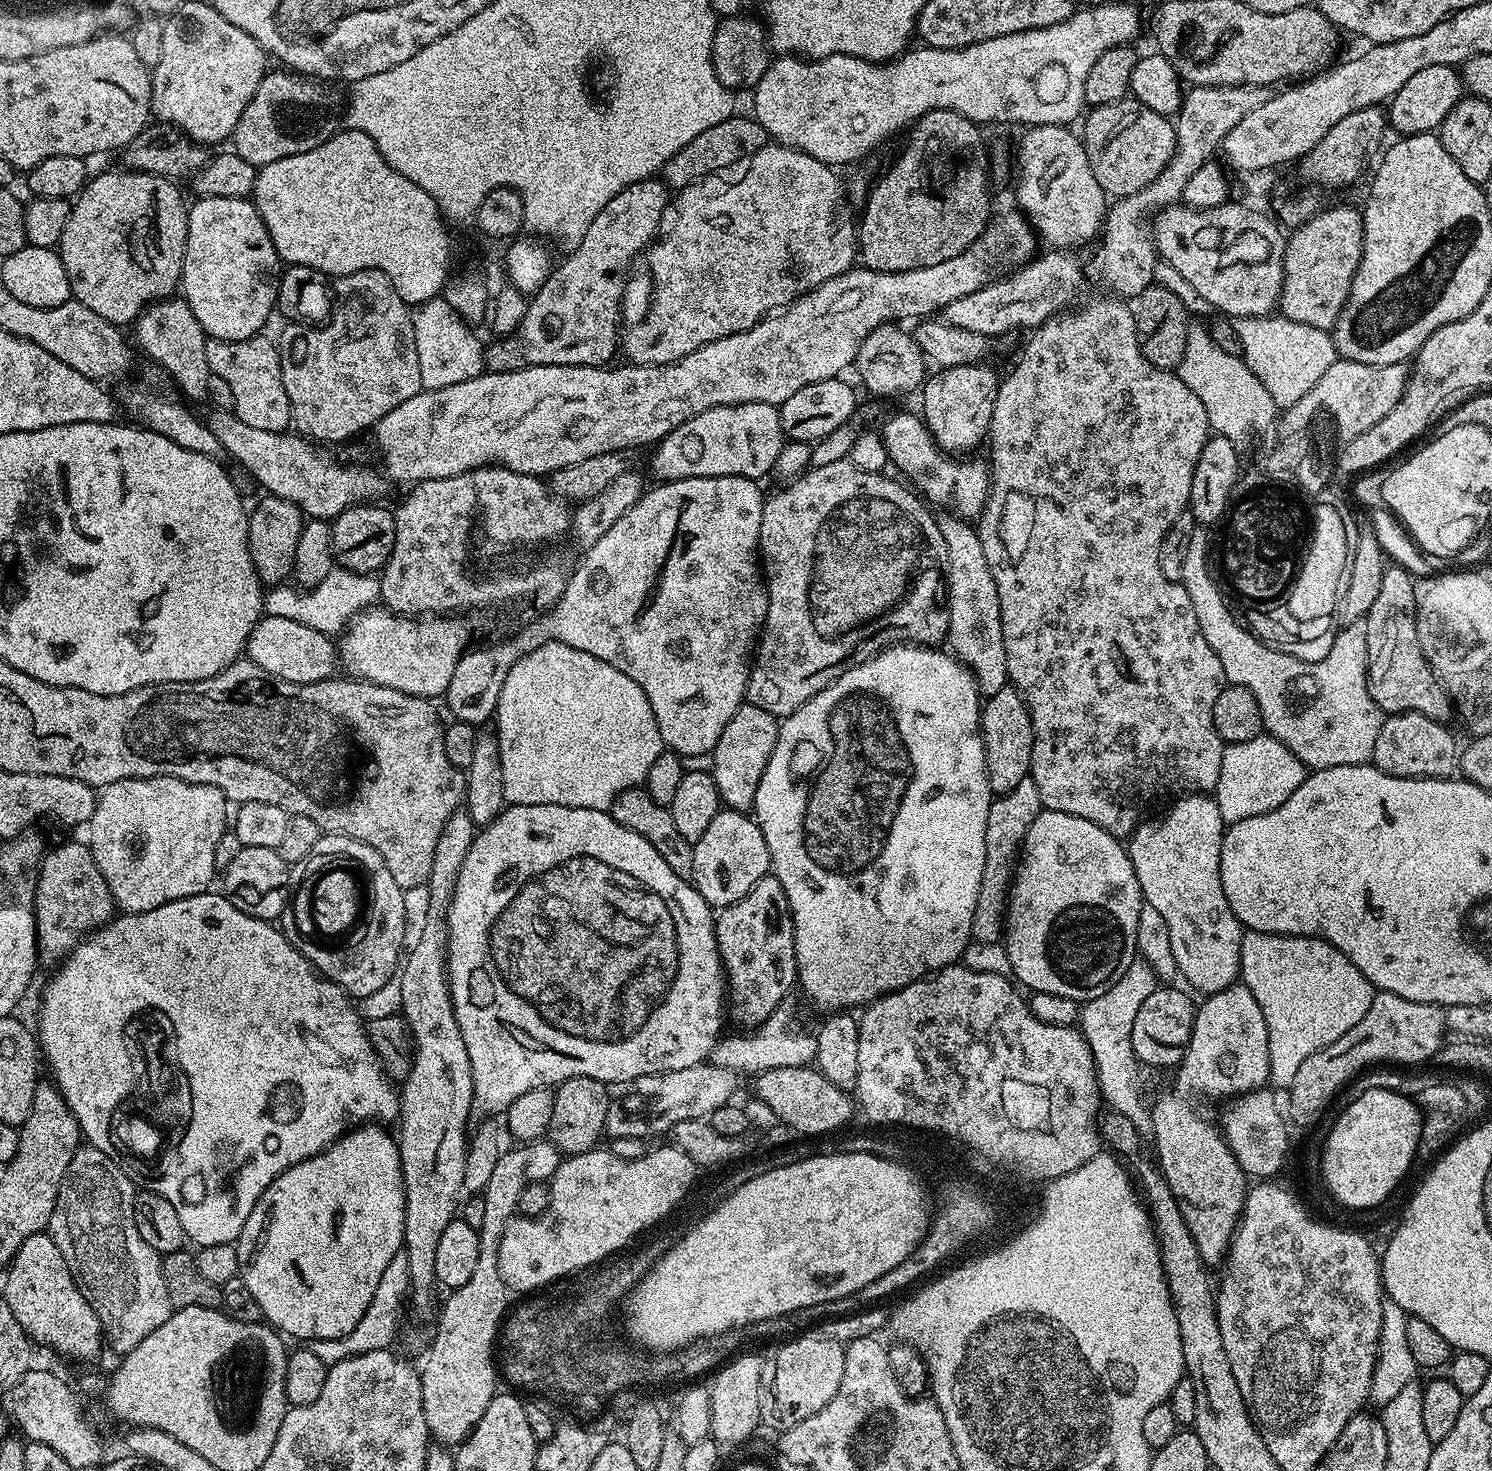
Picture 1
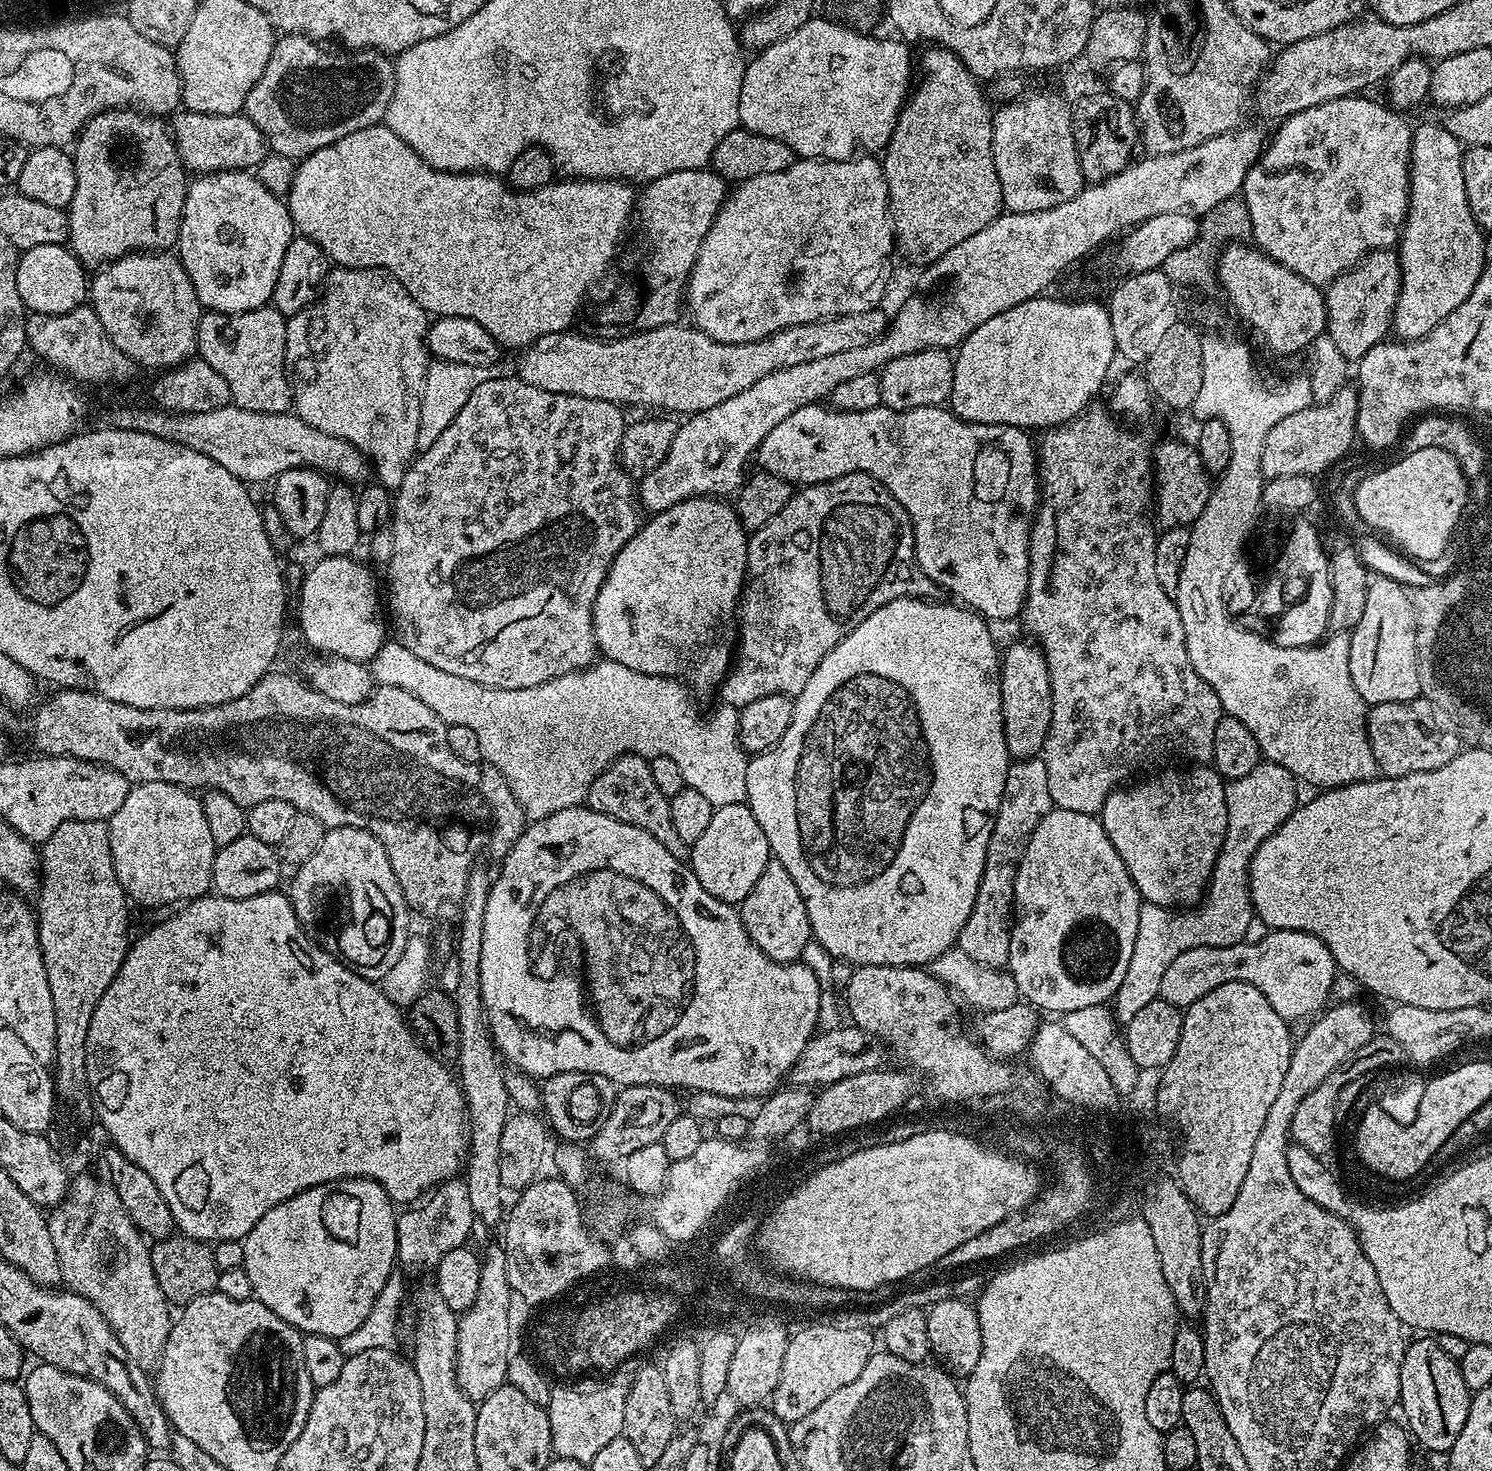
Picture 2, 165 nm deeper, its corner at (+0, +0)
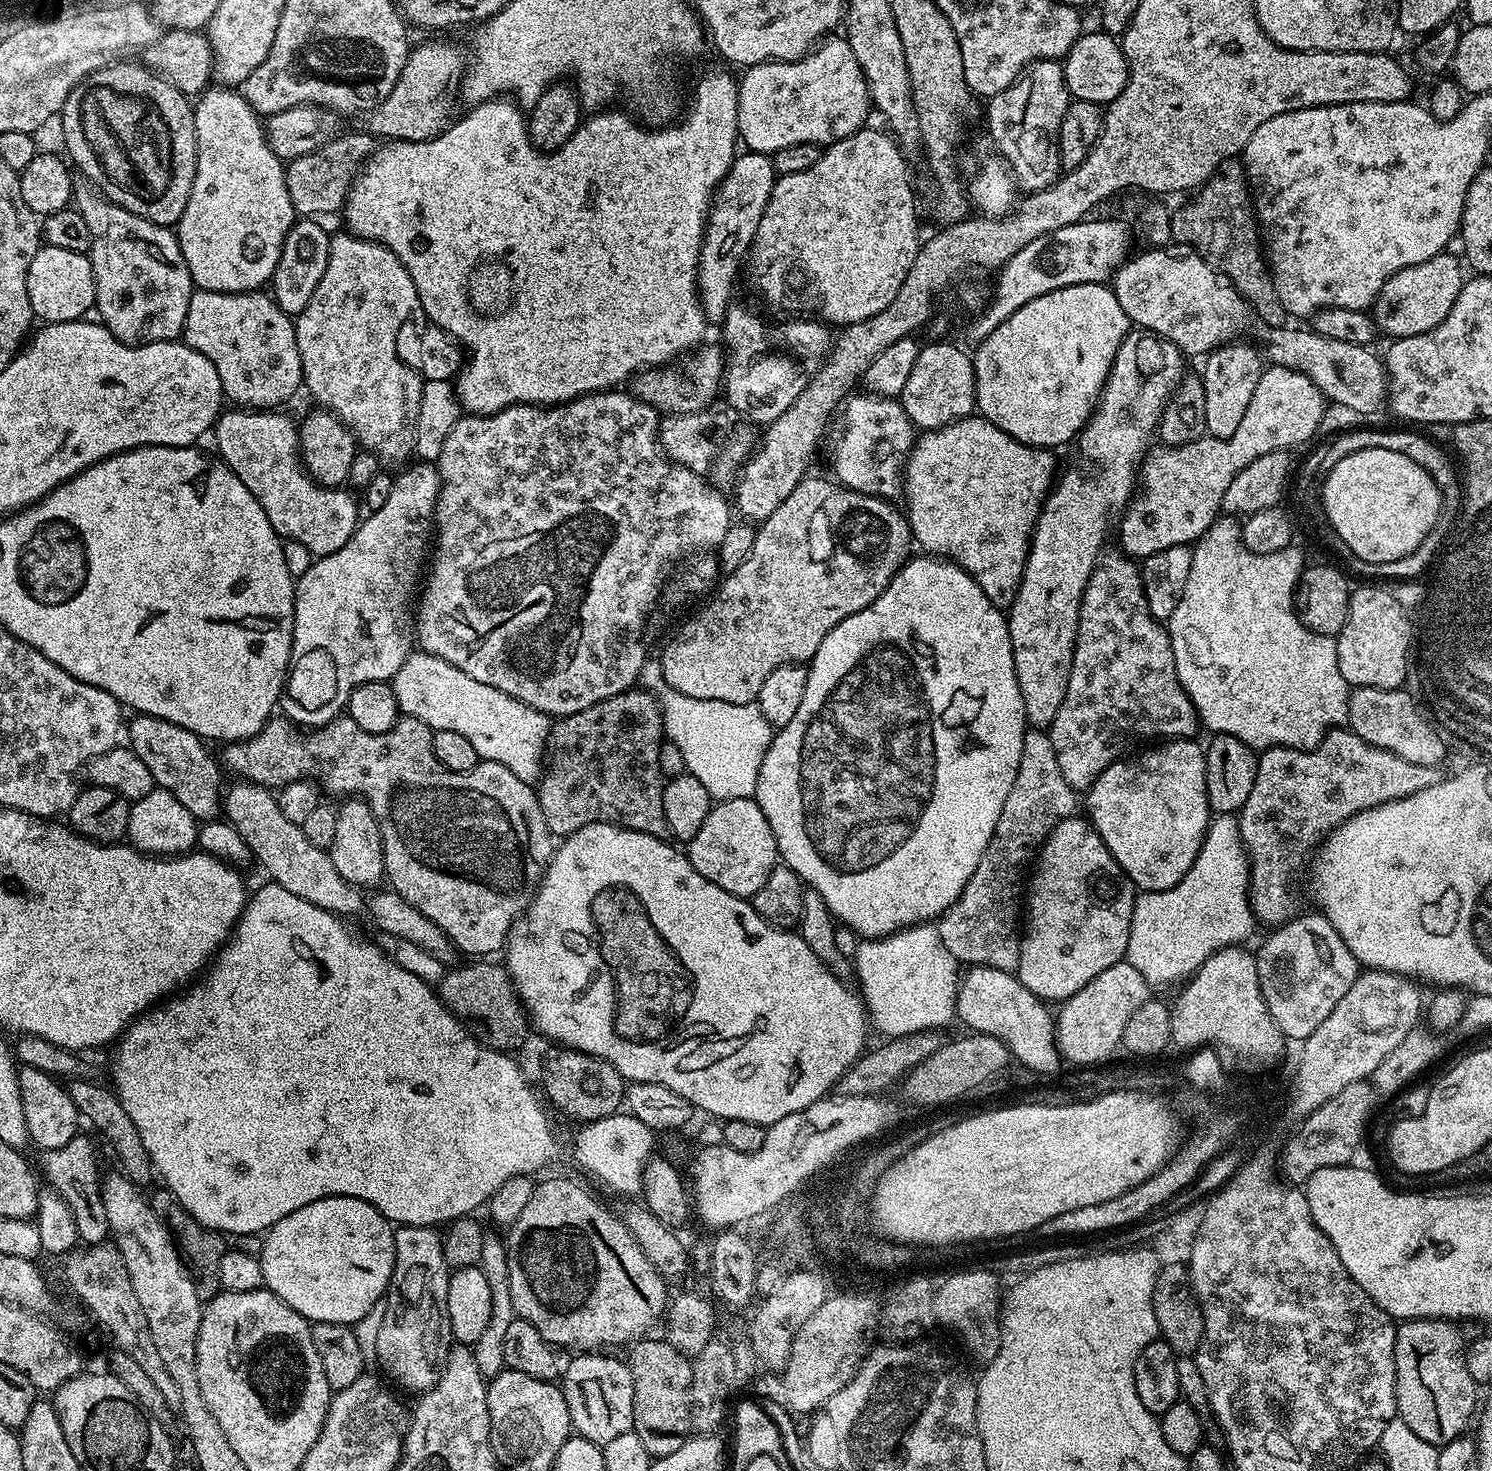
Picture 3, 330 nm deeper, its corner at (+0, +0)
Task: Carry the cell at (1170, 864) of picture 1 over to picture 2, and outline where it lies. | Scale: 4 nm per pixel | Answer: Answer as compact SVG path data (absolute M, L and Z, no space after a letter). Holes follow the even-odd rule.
M1188 766L1185 769L1185 772L1164 772L1161 776L1154 777L1153 780L1144 780L1141 784L1134 785L1129 792L1126 790L1127 787L1117 788L1116 791L1109 794L1104 808L1098 813L1098 819L1103 824L1110 842L1114 842L1114 850L1118 850L1134 886L1140 892L1141 901L1173 910L1187 909L1203 897L1204 890L1208 887L1208 879L1212 876L1212 871L1216 865L1218 854L1222 850L1222 842L1227 828L1226 790L1224 788L1226 781L1224 777L1212 766Z

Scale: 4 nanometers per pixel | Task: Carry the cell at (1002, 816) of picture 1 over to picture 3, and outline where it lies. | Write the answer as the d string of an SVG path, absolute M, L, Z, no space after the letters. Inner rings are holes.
M1025 731L1022 742L1022 762L1018 762L1018 774L1014 774L1014 786L1010 786L1010 794L1006 794L1002 814L998 814L998 826L994 826L994 834L978 862L978 870L970 874L962 894L938 920L942 943L961 965L993 968L1011 973L1019 969L1022 901L1026 896L1026 873L1033 863L1034 853L1054 830L1054 826L1058 826L1058 822L1062 822L1077 811L1076 796L1078 796L1077 789L1071 788L1066 778L1062 778L1062 770L1058 767L1058 754L1054 754L1054 746L1050 742L1047 731Z

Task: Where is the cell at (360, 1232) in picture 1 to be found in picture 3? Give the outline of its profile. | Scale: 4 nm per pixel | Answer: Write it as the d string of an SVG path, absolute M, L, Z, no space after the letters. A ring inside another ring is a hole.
M349 1196L312 1198L302 1210L284 1212L282 1222L263 1233L264 1245L258 1257L264 1287L286 1306L298 1310L309 1322L358 1323L374 1302L385 1299L395 1264L393 1225L370 1202Z

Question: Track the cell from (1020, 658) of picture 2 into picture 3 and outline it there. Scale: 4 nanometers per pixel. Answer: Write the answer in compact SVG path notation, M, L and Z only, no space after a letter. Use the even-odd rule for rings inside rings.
M1143 330L1129 331L1114 358L1108 383L1100 393L1096 410L1075 441L1076 457L1069 462L1065 472L1063 469L1059 473L1052 491L1040 507L1036 525L1032 528L1032 543L1028 546L1028 557L1018 594L1006 612L1008 633L1012 639L1014 670L1018 686L1022 690L1024 713L1033 729L1046 730L1050 727L1054 722L1054 714L1058 714L1058 706L1062 706L1062 698L1066 698L1066 686L1076 649L1082 594L1102 555L1100 547L1108 536L1112 516L1119 517L1129 507L1132 487L1135 489L1138 484L1138 469L1153 447L1152 436L1154 440L1164 407L1172 397L1172 391L1186 375L1184 363L1184 353L1170 341Z

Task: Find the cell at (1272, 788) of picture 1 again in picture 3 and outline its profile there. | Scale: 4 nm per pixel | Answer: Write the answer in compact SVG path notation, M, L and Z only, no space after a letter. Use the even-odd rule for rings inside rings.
M1217 813L1208 823L1204 845L1198 850L1198 858L1190 870L1170 890L1140 892L1134 902L1134 914L1130 922L1130 942L1126 960L1146 978L1151 986L1183 981L1197 972L1218 950L1243 945L1258 928L1258 921L1248 901L1248 852L1241 842L1239 819L1233 813Z

